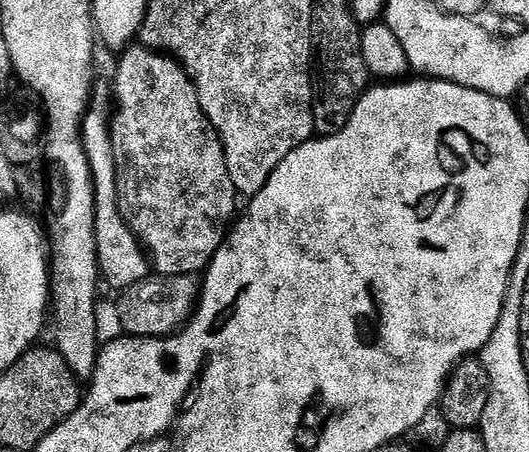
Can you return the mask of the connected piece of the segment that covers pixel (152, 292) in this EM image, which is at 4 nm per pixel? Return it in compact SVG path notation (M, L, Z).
M184 274L174 278L152 276L128 287L117 306L117 318L126 335L134 338L163 338L178 330L193 317L199 301L199 282L194 275Z

